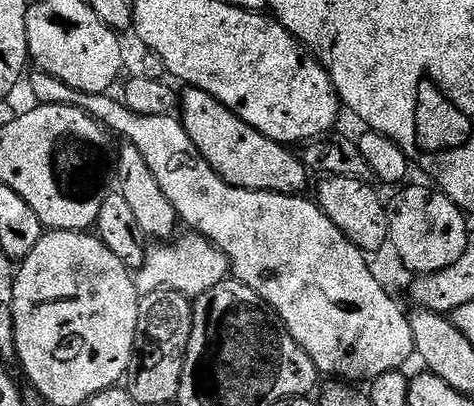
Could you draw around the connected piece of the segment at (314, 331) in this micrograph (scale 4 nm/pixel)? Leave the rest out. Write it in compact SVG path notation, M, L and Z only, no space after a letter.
M35 70L30 73L30 76L31 92L36 96L36 101L39 104L68 104L74 108L80 108L82 112L87 112L90 116L95 117L107 129L108 133L114 134L116 137L118 137L117 135L124 136L122 139L126 143L137 146L137 150L141 150L141 155L145 158L145 162L149 162L149 170L153 170L153 178L157 178L157 186L161 186L161 190L165 190L165 198L169 198L169 202L173 206L173 210L179 215L180 221L184 225L187 223L191 227L188 229L194 230L198 235L205 237L212 244L216 244L223 251L227 256L227 262L234 279L238 280L241 284L248 284L271 307L272 312L282 320L283 327L287 329L287 333L303 347L305 354L309 354L309 358L314 362L315 367L319 369L324 377L338 378L340 381L348 382L361 382L359 380L370 382L376 380L377 377L386 372L400 371L404 367L402 364L410 356L414 357L416 355L413 330L411 329L411 321L408 313L406 311L403 313L402 306L383 289L382 282L371 273L371 268L367 265L368 257L365 255L363 249L355 245L349 237L344 236L341 229L325 215L323 209L319 207L314 199L306 200L308 197L303 194L283 196L279 192L245 190L244 188L238 188L229 182L225 182L216 174L213 166L209 166L209 162L205 162L205 158L199 153L197 146L193 146L189 134L183 129L182 119L176 118L174 115L142 116L133 110L129 110L122 99L115 97L114 100L111 94L107 92L79 92L76 88L70 88L69 85L61 82L55 76L50 76L48 72Z

